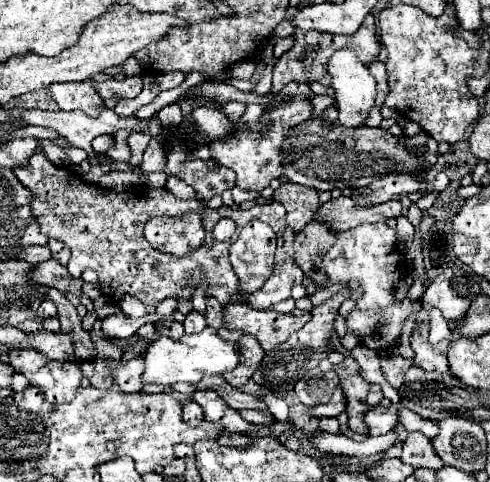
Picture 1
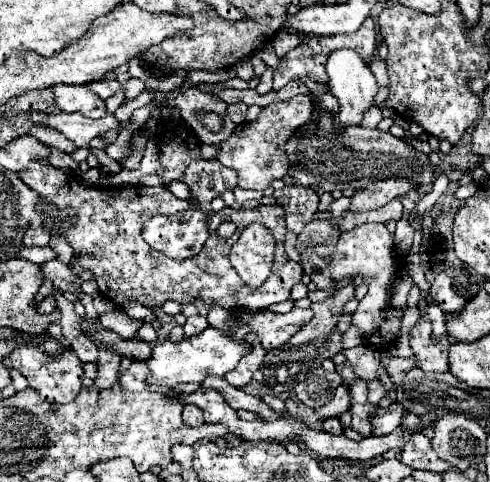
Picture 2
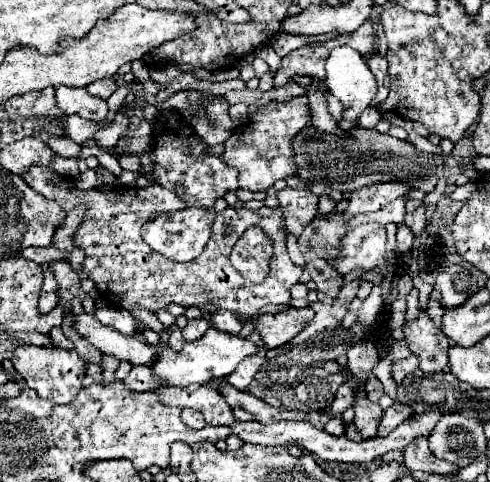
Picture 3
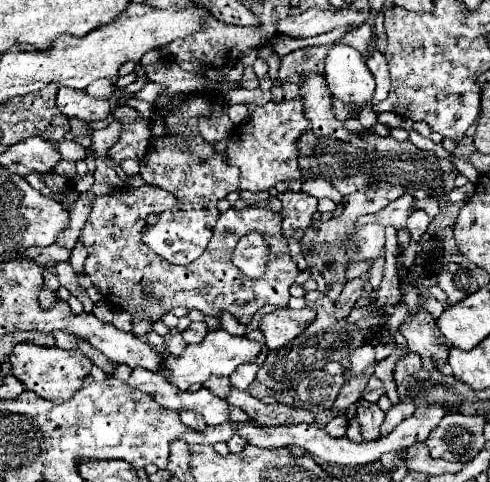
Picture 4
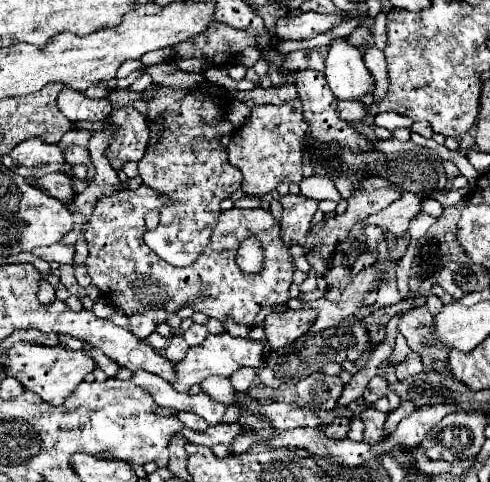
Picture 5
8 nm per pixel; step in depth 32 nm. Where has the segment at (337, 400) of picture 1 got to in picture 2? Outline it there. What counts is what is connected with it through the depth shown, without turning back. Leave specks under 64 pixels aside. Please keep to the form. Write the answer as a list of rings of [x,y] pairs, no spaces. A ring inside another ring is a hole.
[[[340,384],[340,388],[336,390],[332,402],[330,402],[328,406],[318,408],[316,412],[318,412],[322,418],[334,418],[334,416],[344,414],[348,408],[350,408],[350,392],[348,392],[348,386],[346,386],[346,384]]]

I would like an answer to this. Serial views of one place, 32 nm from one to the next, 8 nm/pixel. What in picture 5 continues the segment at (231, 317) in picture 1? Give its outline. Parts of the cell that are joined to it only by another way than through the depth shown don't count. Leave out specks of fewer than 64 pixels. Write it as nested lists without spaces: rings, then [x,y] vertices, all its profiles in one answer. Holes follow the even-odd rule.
[[[288,308],[286,312],[280,312],[280,314],[278,312],[268,314],[264,320],[268,346],[272,350],[278,350],[286,344],[292,344],[294,340],[304,336],[304,332],[308,332],[308,328],[316,320],[316,314],[318,312],[314,308],[300,308],[300,310]]]

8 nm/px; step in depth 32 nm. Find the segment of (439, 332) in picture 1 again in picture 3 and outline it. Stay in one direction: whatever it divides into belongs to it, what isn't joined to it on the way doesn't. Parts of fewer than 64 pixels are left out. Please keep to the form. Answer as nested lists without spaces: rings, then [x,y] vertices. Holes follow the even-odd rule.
[[[428,300],[428,306],[426,306],[426,312],[430,314],[430,318],[434,320],[436,326],[440,326],[440,320],[442,320],[442,314],[444,314],[444,308],[440,302],[436,300]]]

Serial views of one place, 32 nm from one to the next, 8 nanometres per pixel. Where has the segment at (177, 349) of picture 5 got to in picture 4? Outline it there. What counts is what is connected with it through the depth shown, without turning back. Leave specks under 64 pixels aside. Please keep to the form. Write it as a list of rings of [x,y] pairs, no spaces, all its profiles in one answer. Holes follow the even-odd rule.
[[[172,332],[170,338],[168,338],[168,344],[166,344],[166,352],[174,354],[174,356],[182,356],[184,348],[186,348],[186,342],[184,342],[182,334],[180,332]]]

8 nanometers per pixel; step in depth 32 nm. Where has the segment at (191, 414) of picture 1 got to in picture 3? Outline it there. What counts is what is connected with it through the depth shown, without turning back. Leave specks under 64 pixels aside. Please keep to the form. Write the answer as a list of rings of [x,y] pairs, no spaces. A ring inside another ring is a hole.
[[[184,408],[182,412],[182,420],[184,420],[184,424],[186,426],[190,426],[190,428],[204,428],[206,426],[206,422],[204,422],[204,416],[200,414],[200,412],[196,412],[196,410],[192,410],[192,408]]]

